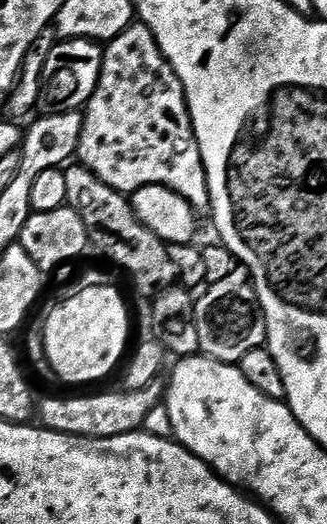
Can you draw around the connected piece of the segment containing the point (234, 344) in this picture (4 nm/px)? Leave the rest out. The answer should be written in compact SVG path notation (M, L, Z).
M238 271L219 278L209 287L195 301L194 321L199 336L199 350L204 356L219 362L240 364L248 351L262 348L266 344L265 317L253 282L248 273Z

